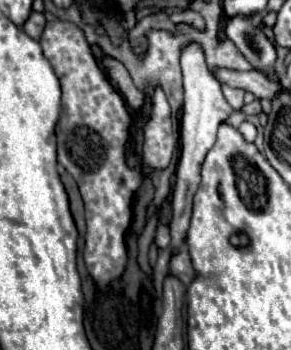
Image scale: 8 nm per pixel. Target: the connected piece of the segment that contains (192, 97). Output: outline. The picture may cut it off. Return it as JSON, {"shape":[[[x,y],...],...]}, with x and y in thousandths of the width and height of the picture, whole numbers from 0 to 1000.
{"shape":[[[639,123],[619,157],[619,191],[632,214],[632,317],[625,317],[625,443],[605,489],[605,534],[591,557],[591,597],[598,620],[584,637],[591,654],[591,706],[598,717],[625,700],[639,683],[639,654],[653,637],[653,603],[660,603],[660,557],[674,551],[687,529],[687,483],[701,466],[701,449],[715,426],[742,403],[742,369],[749,357],[777,346],[801,320],[797,306],[784,297],[756,251],[753,231],[715,203],[701,140],[687,123]]]}

